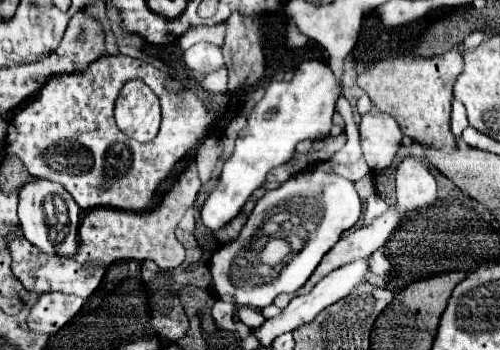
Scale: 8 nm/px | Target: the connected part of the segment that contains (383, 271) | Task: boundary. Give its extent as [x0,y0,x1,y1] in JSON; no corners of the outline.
[370,249,392,277]

